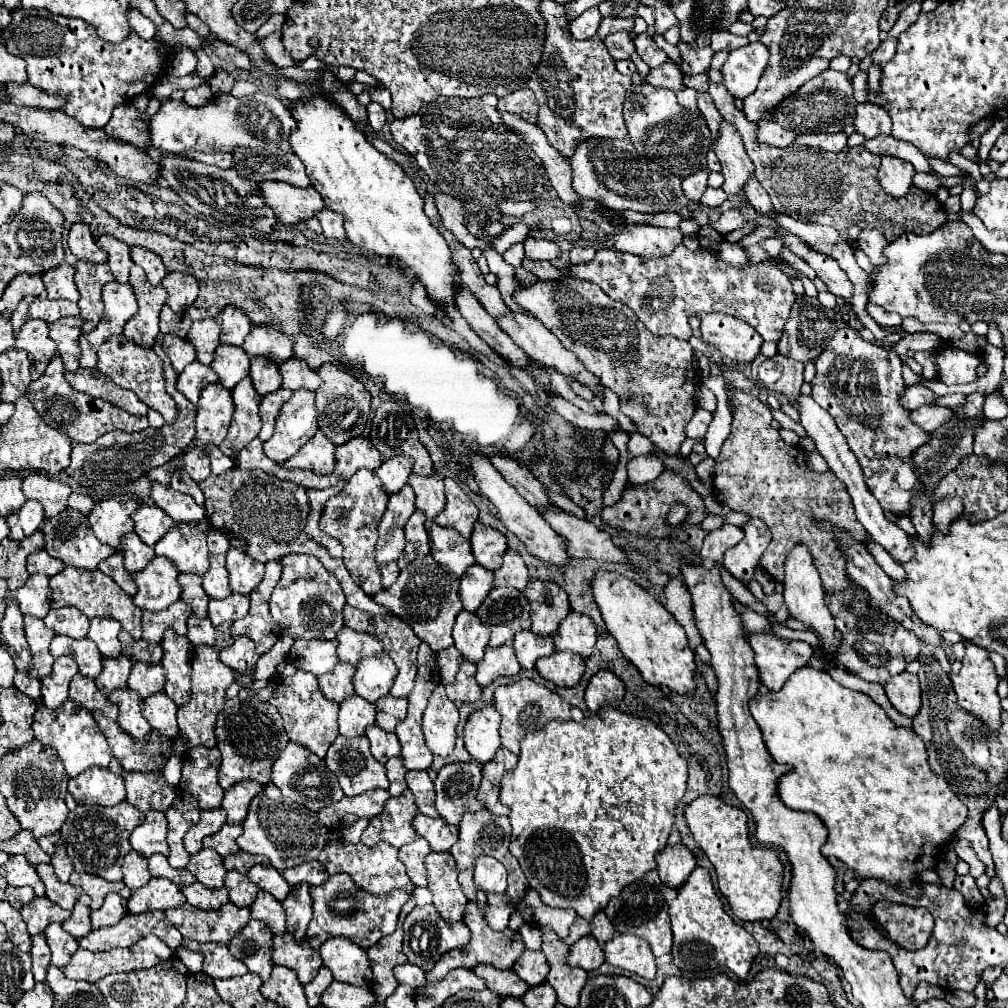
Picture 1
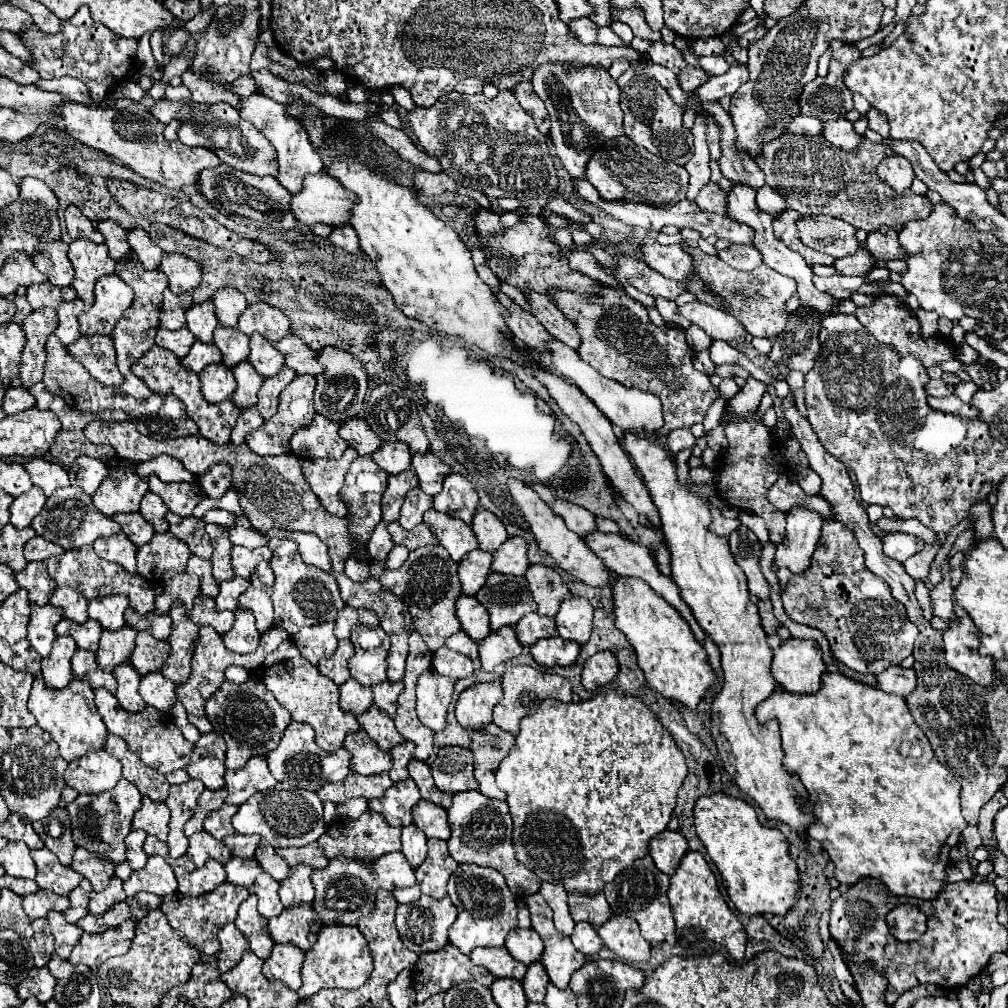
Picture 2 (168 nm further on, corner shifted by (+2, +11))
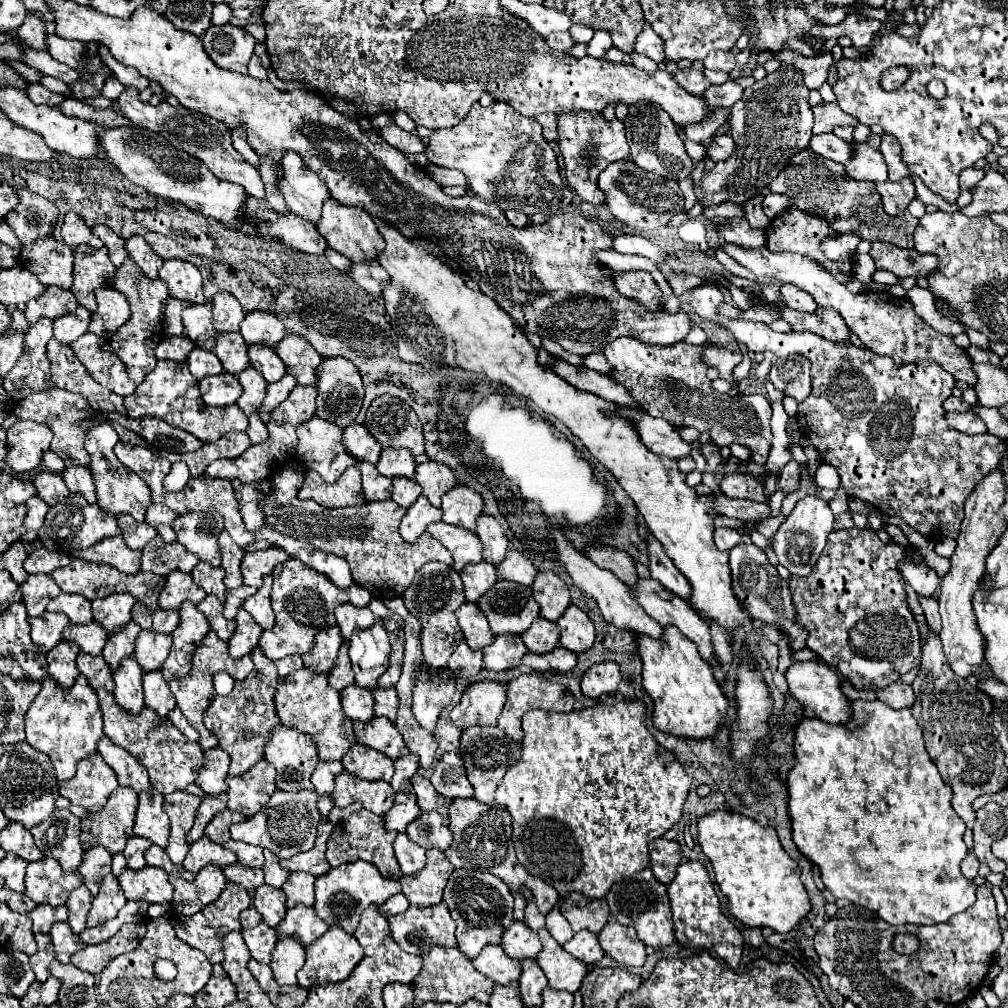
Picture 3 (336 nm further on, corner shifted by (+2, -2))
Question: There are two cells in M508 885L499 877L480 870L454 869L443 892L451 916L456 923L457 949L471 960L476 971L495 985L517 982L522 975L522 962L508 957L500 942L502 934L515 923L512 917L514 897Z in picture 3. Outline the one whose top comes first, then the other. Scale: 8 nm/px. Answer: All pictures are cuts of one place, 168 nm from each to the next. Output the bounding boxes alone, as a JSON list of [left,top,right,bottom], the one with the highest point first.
[[443,869,515,960],[471,944,522,986]]

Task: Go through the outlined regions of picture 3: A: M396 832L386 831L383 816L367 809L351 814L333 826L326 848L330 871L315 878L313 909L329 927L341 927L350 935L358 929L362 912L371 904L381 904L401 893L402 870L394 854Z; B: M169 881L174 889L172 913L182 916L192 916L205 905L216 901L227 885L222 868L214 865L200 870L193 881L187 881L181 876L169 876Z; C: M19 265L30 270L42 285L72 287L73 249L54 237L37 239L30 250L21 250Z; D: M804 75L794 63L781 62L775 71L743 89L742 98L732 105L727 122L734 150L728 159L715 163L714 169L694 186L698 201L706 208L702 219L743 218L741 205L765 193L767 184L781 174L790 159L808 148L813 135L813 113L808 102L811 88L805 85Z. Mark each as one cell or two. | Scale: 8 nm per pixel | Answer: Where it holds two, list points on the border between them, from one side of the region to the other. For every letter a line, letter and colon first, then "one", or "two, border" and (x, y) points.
A: two, border (331, 868), (354, 860), (366, 860), (384, 875), (398, 880)
B: one
C: one
D: two, border (740, 206), (733, 201), (722, 201), (706, 209)

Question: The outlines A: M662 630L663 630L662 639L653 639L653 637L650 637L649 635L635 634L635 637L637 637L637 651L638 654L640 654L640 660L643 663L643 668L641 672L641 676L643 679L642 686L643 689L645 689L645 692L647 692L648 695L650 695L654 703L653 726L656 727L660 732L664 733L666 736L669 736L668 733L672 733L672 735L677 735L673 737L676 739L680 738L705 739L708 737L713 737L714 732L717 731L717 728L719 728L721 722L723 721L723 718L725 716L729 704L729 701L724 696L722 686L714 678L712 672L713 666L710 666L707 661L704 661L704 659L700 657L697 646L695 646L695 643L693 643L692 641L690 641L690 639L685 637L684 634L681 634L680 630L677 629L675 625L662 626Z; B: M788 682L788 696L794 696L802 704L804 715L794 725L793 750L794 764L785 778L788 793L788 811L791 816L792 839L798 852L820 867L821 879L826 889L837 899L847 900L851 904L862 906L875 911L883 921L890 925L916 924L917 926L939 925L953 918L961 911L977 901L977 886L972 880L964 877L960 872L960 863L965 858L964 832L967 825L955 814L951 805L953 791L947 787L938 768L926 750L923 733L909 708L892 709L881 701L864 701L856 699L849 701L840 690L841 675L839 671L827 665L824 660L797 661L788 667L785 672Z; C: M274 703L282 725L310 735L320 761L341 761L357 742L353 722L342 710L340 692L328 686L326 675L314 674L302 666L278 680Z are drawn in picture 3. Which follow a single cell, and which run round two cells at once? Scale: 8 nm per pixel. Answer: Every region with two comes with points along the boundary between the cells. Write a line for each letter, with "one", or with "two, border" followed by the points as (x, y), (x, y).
A: one
B: two, border (849, 701), (850, 718), (842, 723), (826, 722), (818, 716), (804, 715)
C: one

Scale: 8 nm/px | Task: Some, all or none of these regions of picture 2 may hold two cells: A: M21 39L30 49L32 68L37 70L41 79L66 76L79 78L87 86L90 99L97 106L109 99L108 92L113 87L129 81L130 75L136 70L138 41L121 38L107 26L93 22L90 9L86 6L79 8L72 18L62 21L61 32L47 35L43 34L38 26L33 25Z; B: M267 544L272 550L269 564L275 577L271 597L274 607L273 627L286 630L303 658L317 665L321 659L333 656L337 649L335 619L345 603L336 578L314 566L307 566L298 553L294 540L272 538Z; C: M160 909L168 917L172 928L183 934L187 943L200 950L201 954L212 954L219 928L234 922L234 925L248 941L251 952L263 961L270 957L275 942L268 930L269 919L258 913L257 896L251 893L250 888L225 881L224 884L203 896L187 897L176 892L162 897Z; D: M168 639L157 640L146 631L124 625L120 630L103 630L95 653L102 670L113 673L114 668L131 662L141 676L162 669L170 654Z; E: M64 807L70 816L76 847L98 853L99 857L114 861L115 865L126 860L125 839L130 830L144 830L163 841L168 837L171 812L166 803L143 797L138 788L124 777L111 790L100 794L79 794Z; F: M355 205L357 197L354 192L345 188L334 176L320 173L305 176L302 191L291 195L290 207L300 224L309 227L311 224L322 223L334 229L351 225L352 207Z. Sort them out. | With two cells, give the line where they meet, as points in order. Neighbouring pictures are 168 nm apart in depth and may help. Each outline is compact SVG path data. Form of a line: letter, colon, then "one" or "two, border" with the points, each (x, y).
A: one
B: two, border (334, 621), (328, 620), (305, 625), (290, 637)
C: two, border (251, 893), (238, 906), (234, 921)
D: two, border (137, 631), (134, 638), (134, 646), (129, 655), (129, 661)
E: two, border (143, 797), (140, 806), (133, 814), (131, 820), (132, 828)
F: one

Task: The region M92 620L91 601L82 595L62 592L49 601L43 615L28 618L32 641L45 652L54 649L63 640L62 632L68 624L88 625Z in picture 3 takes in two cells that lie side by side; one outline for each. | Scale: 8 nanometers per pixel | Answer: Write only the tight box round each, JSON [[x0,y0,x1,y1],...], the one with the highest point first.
[[46,592,93,625],[29,611,70,652]]

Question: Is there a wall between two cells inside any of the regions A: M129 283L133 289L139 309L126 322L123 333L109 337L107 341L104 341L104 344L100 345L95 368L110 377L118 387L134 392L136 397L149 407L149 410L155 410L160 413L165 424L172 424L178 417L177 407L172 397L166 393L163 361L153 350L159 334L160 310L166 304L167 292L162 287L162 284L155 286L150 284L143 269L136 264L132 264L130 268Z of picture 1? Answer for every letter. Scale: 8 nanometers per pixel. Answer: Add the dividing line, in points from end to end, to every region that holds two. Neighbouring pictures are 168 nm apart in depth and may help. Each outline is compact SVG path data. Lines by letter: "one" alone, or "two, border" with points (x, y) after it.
A: two, border (123, 333), (129, 340), (149, 345), (152, 348)

